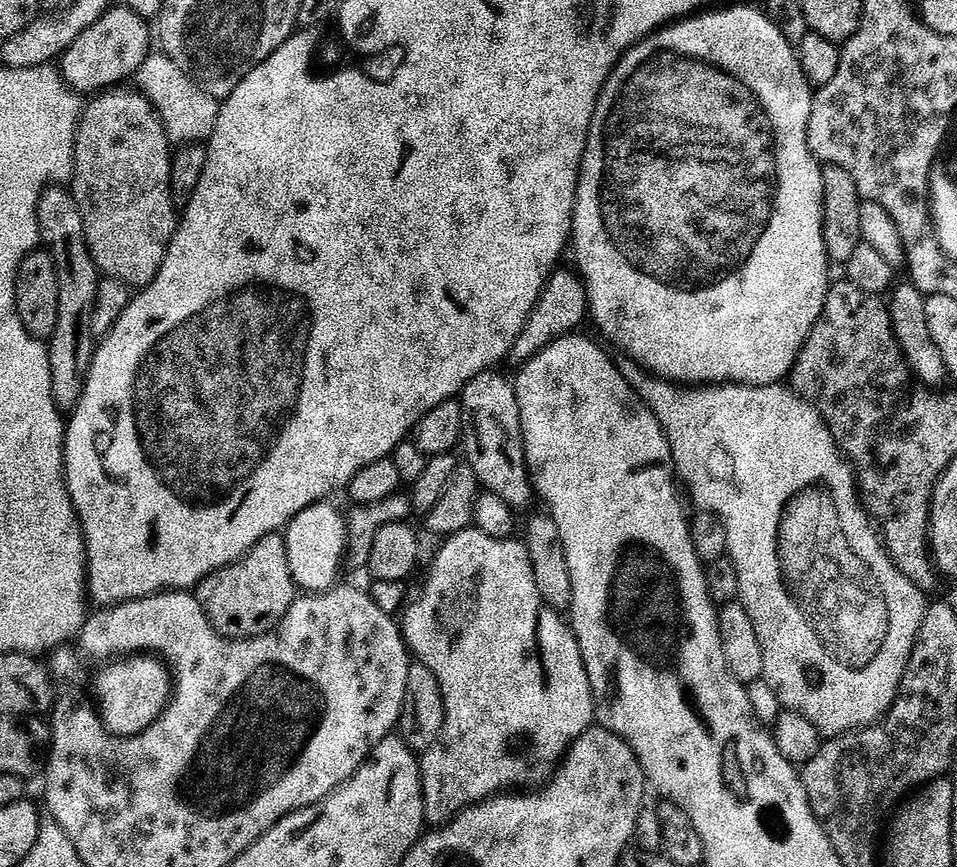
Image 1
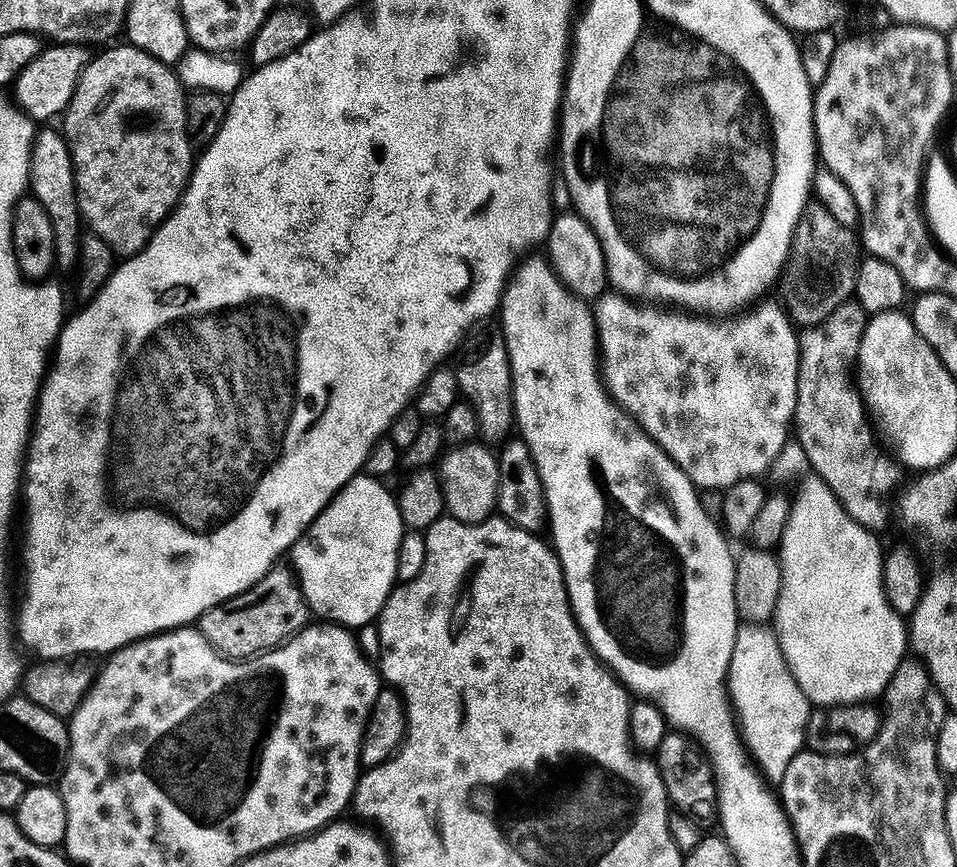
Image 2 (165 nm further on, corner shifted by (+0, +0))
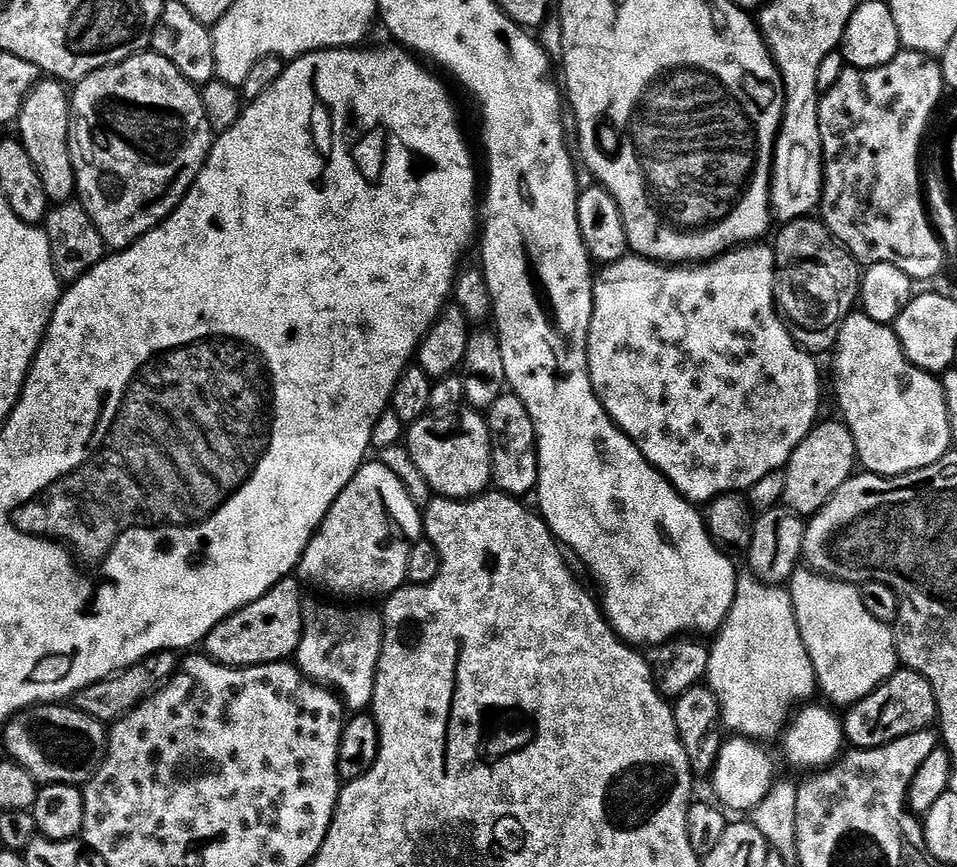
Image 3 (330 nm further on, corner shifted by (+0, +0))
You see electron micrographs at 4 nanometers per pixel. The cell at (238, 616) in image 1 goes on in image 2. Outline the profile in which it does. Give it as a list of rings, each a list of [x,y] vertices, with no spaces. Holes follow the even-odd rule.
[[[277,566],[241,596],[211,608],[200,617],[198,627],[220,655],[229,660],[250,660],[288,643],[293,636],[304,631],[310,624],[308,616],[310,609],[295,571],[288,566]]]

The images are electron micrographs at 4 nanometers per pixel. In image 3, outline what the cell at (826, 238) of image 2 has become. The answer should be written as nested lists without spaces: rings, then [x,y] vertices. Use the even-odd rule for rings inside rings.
[[[805,218],[783,225],[776,236],[776,306],[788,325],[788,333],[796,343],[809,354],[831,353],[836,346],[842,322],[857,307],[860,299],[861,265],[848,252],[844,245],[836,241],[828,232],[827,226],[819,218]]]

